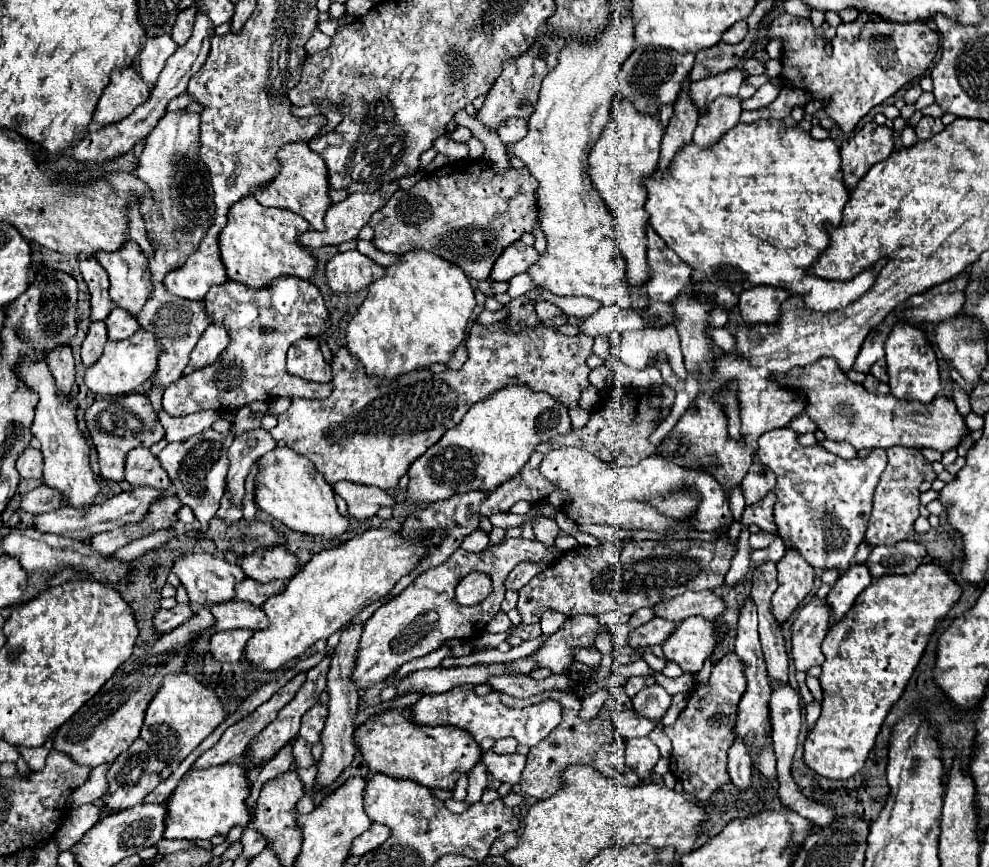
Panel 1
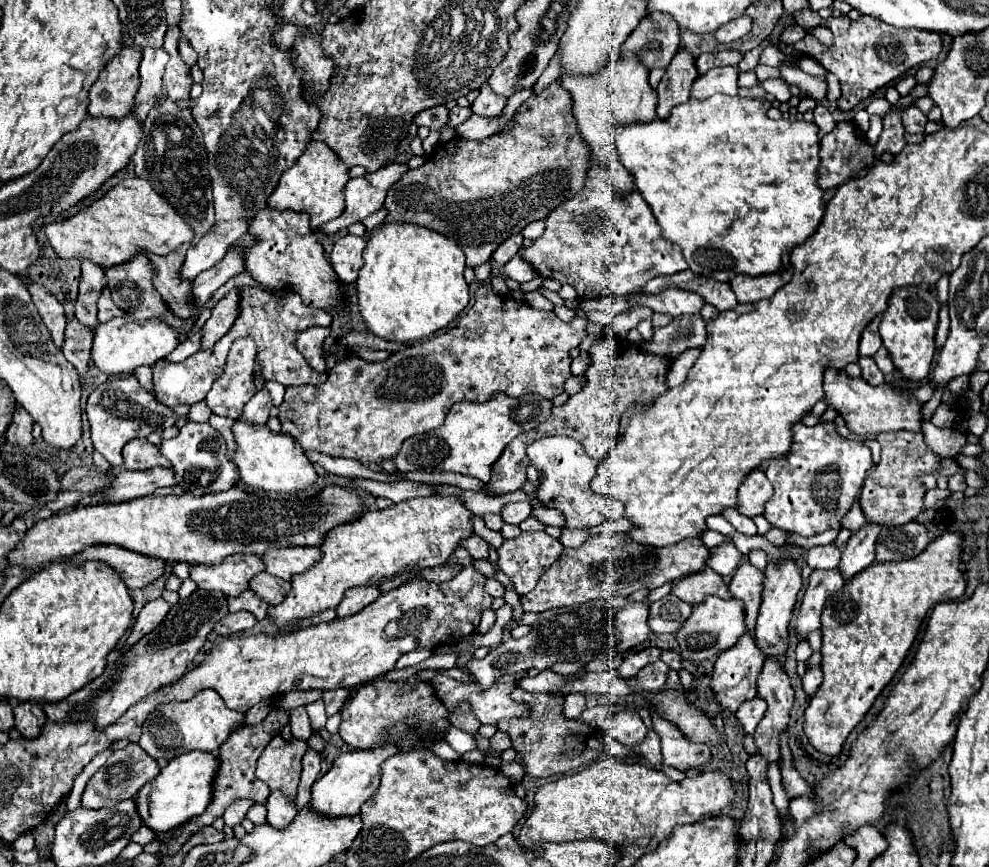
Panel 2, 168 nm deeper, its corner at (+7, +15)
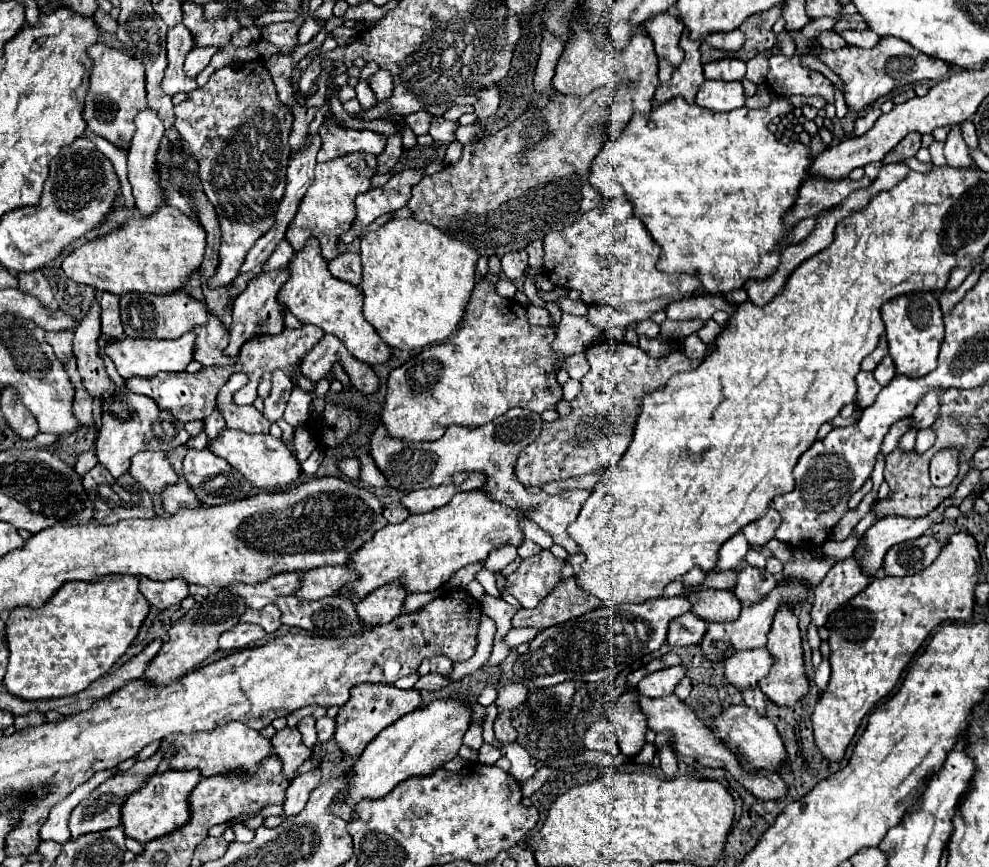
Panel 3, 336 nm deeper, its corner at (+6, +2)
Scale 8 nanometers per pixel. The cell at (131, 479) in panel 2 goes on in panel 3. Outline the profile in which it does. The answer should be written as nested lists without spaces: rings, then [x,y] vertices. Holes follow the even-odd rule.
[[[186,480],[176,482],[172,486],[166,486],[162,492],[162,506],[168,514],[174,514],[178,508],[196,508],[200,506],[194,490],[186,484]]]

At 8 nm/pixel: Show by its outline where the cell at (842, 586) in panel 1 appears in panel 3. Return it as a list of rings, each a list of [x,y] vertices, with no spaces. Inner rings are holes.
[[[928,516],[924,518],[880,518],[872,524],[872,528],[860,538],[858,548],[854,552],[854,558],[860,562],[860,568],[864,574],[870,574],[870,580],[876,578],[876,572],[882,566],[882,558],[888,552],[890,546],[914,540],[922,536],[932,526],[932,520]]]

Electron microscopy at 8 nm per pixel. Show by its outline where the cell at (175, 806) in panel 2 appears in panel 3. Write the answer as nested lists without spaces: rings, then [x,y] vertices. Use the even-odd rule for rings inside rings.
[[[166,770],[164,774],[154,774],[148,778],[146,786],[134,794],[130,794],[122,808],[122,826],[126,836],[146,844],[154,838],[166,836],[172,830],[184,826],[190,820],[190,792],[202,780],[200,770]]]

